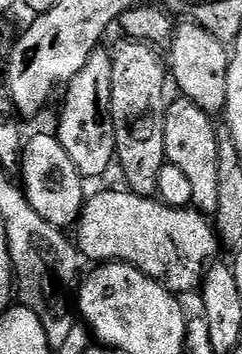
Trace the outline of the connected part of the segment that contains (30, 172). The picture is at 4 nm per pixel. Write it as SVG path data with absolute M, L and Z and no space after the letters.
M42 132L39 136L34 136L25 141L22 149L22 162L20 165L20 187L25 192L28 202L33 210L44 222L51 223L52 226L63 230L70 230L77 225L78 217L82 215L82 184L84 177L72 166L72 158L68 158L68 153L64 146L60 146L57 135Z

